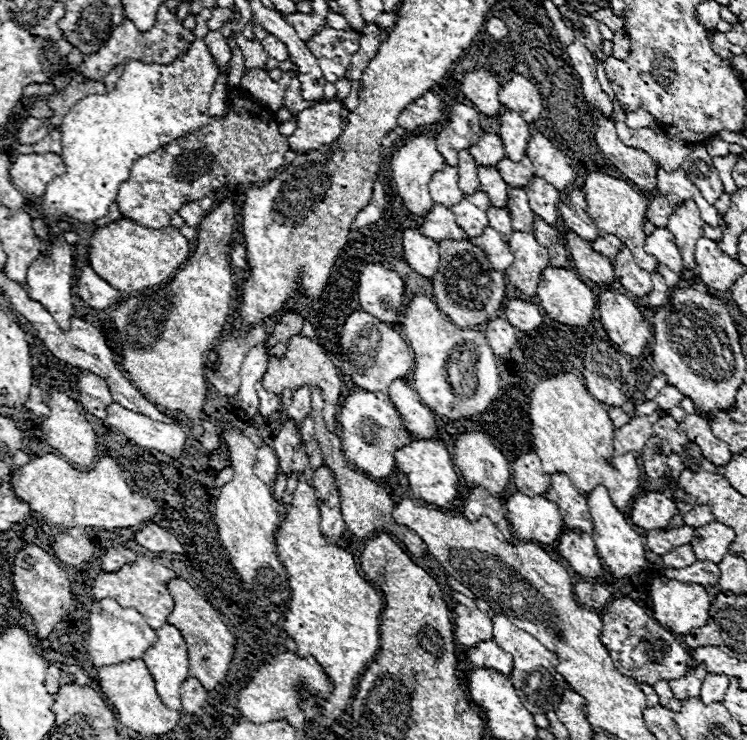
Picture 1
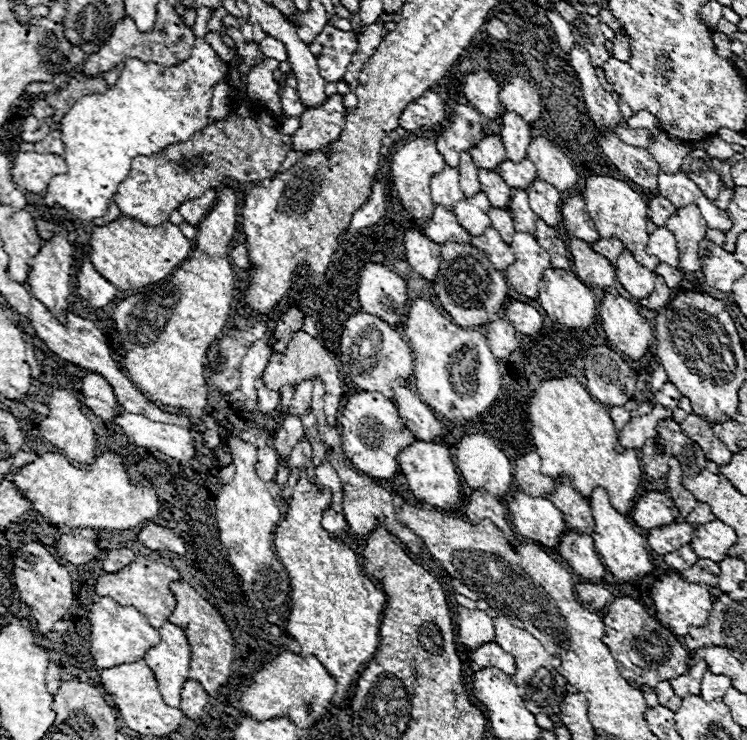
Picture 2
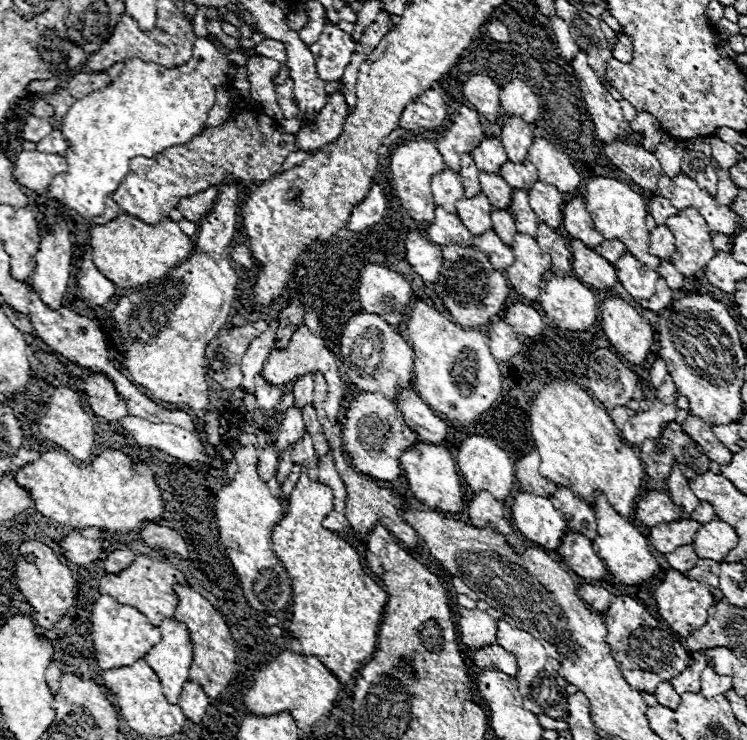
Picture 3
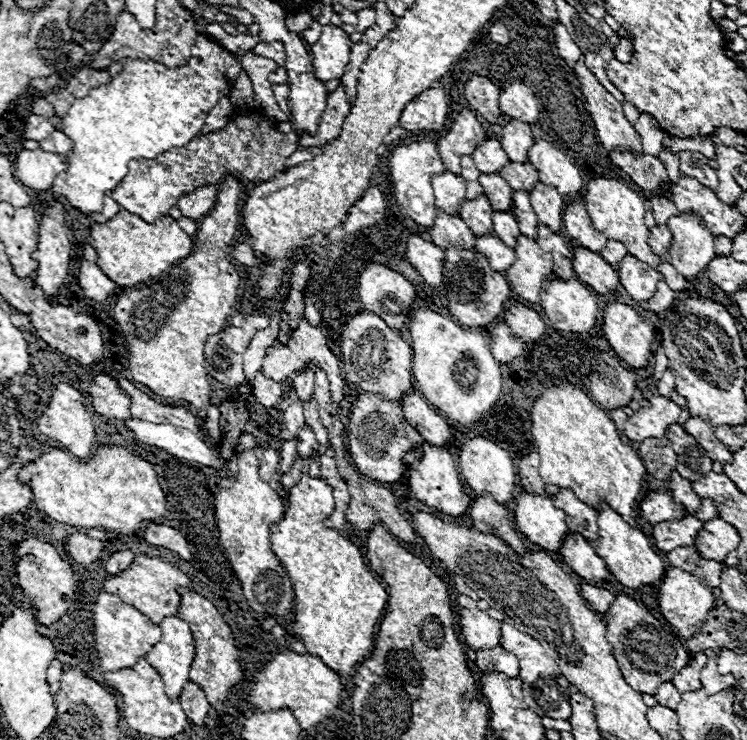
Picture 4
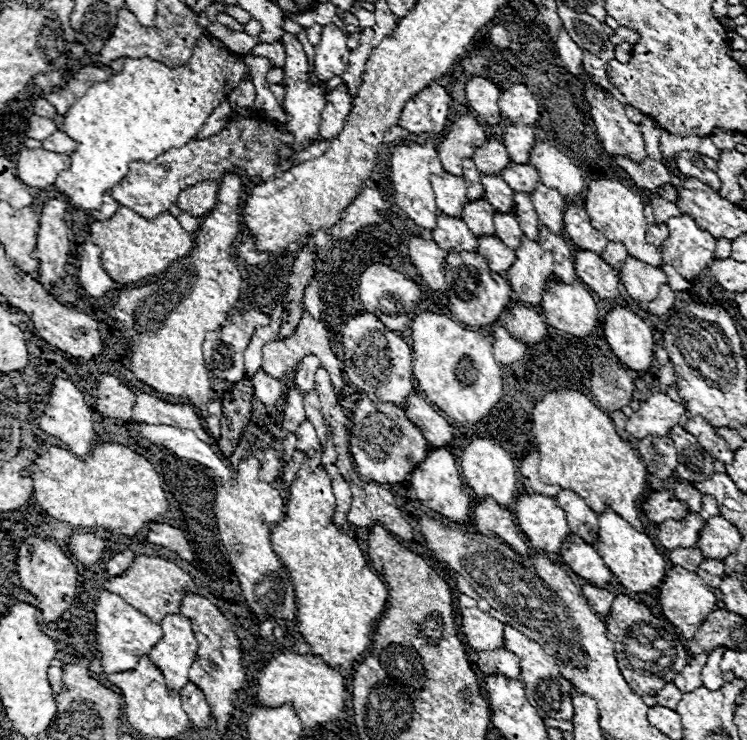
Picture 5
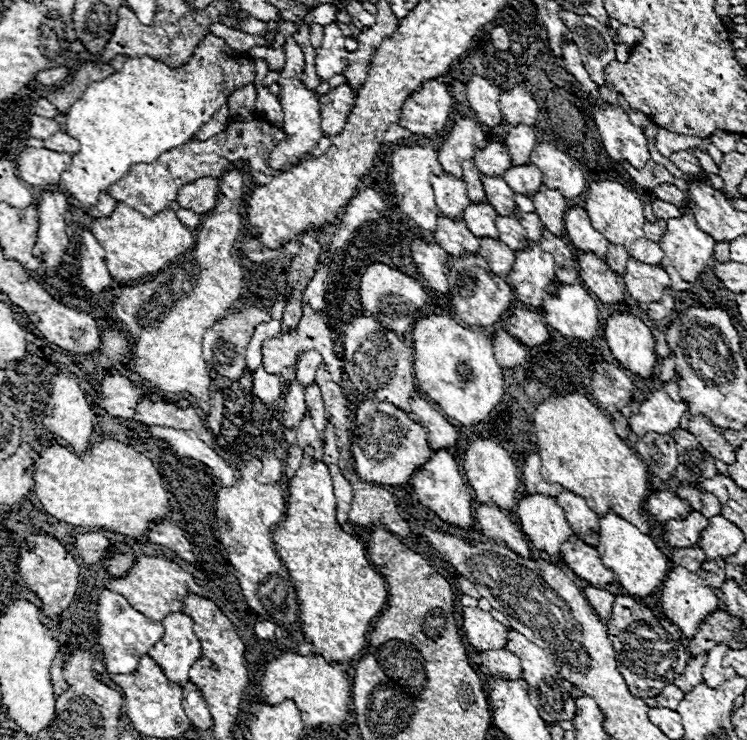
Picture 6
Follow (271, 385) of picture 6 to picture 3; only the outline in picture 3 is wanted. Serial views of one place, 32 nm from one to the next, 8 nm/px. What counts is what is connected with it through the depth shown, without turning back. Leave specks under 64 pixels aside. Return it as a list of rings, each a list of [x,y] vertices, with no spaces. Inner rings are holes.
[[[258,376],[256,380],[256,398],[258,398],[258,406],[262,410],[274,410],[280,404],[282,398],[282,390],[280,388],[272,388],[264,382],[262,376]]]

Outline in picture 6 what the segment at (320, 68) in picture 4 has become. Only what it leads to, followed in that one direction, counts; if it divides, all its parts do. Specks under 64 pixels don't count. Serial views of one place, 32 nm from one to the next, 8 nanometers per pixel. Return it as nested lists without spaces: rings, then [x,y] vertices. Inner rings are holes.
[[[332,22],[324,26],[322,46],[316,48],[316,72],[322,80],[330,80],[334,74],[342,74],[348,66],[350,52],[344,46],[346,36]]]

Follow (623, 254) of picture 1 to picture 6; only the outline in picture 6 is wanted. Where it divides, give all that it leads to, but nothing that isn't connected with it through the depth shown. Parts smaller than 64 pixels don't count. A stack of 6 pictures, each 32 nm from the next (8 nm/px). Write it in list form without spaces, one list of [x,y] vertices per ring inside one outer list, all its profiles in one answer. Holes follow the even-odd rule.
[[[634,258],[628,260],[622,280],[630,296],[636,302],[646,302],[646,304],[658,300],[662,296],[662,288],[670,286],[670,278],[660,266],[648,266]]]

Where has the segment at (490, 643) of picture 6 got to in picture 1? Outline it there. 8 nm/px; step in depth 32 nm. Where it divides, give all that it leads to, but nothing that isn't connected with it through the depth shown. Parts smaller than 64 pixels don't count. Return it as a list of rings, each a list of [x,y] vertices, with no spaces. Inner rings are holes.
[[[456,604],[454,608],[454,636],[456,642],[472,648],[478,644],[478,640],[490,640],[492,638],[492,620],[486,612],[478,608],[466,608],[462,604]]]

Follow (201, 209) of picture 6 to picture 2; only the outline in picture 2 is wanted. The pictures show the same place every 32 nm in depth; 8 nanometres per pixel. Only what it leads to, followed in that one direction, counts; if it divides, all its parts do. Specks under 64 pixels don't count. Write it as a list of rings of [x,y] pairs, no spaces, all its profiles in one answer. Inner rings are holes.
[[[216,190],[206,192],[206,196],[200,196],[198,200],[186,200],[186,204],[182,204],[182,208],[178,208],[178,212],[182,214],[182,218],[196,226],[208,212],[210,208],[216,204]]]

